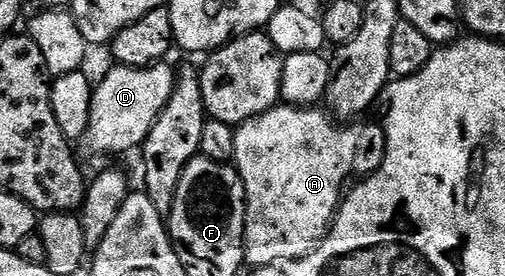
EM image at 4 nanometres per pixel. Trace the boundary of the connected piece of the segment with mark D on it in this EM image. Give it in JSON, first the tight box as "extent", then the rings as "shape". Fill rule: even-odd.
{"extent":[86,64,177,154],"shape":[[[119,64],[93,89],[92,107],[88,113],[86,142],[100,154],[124,154],[127,150],[143,147],[150,128],[166,108],[176,91],[177,71],[168,64],[146,68],[130,68]]]}

